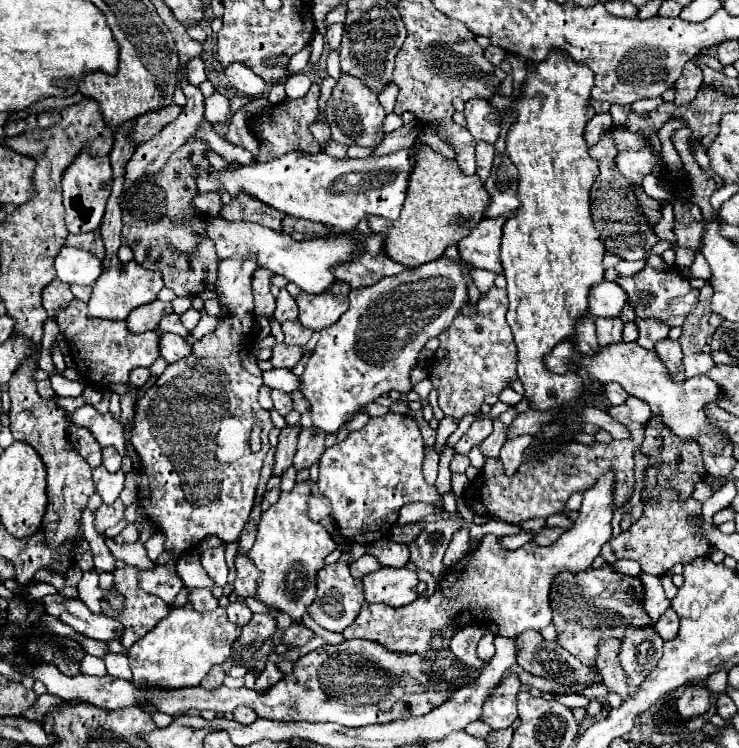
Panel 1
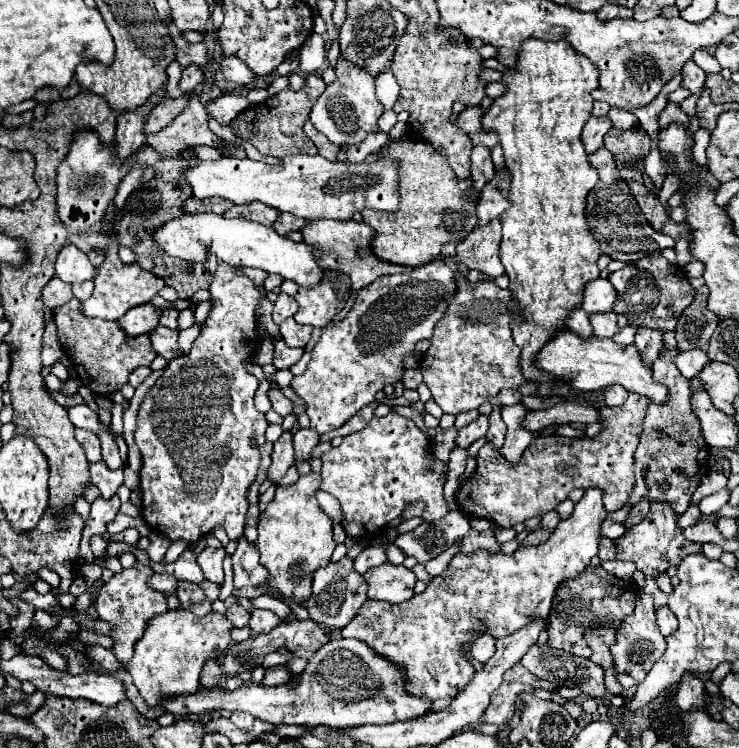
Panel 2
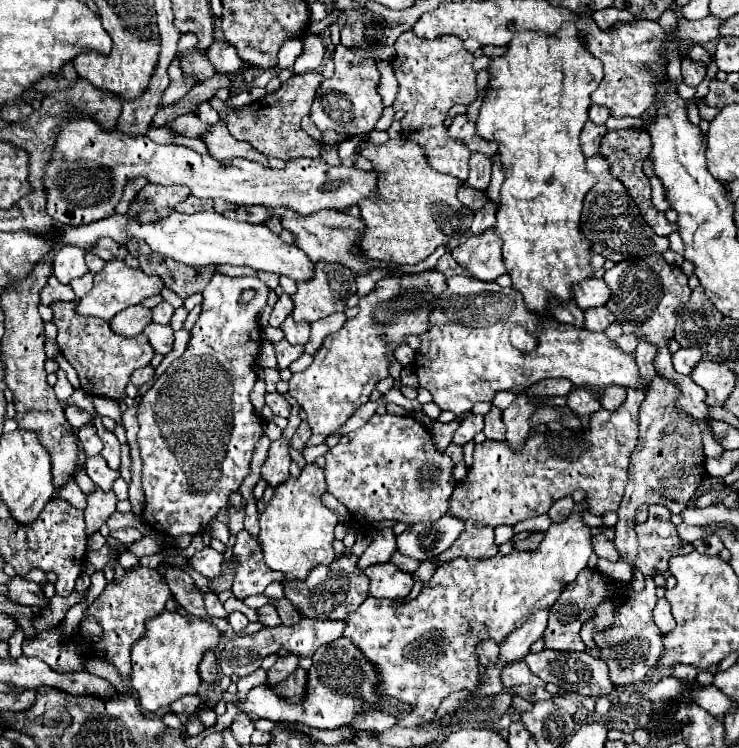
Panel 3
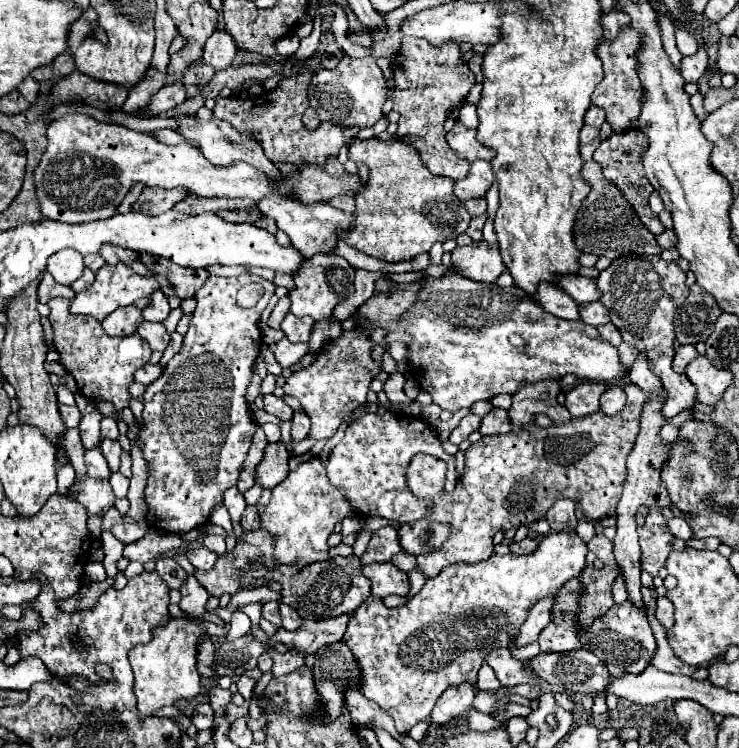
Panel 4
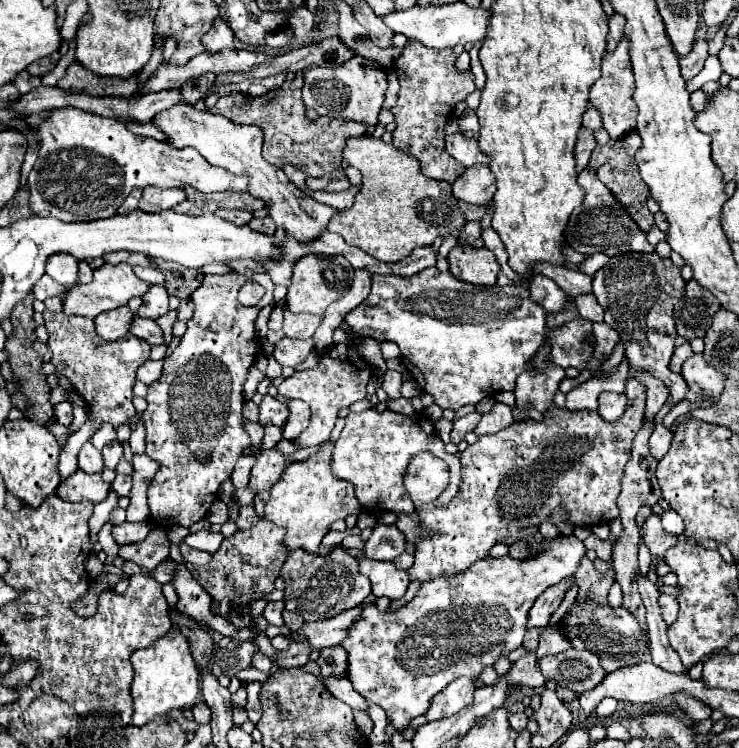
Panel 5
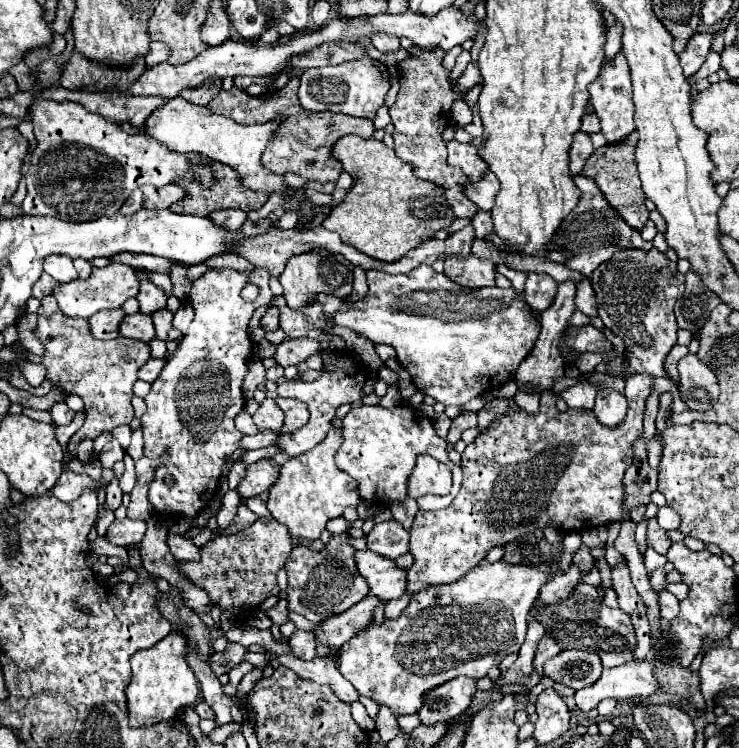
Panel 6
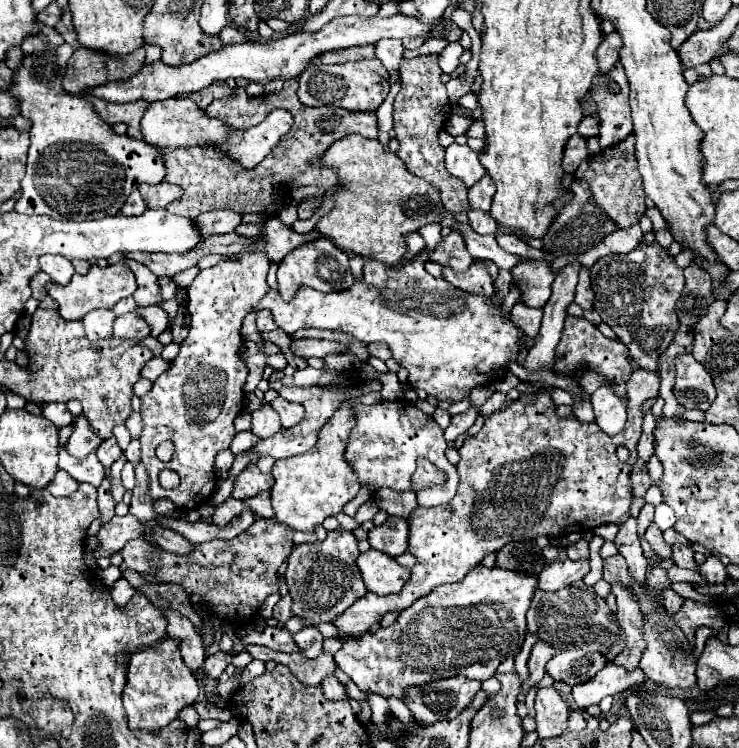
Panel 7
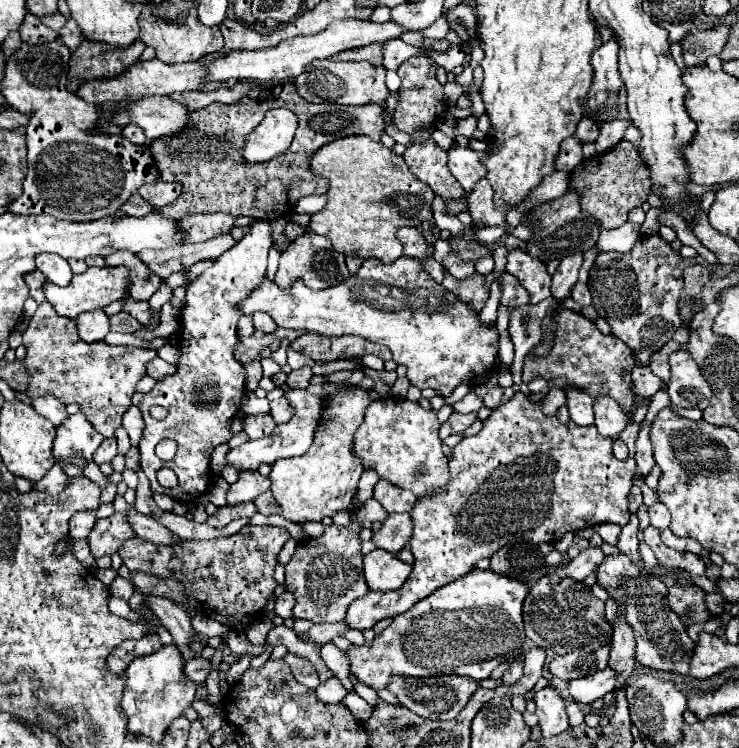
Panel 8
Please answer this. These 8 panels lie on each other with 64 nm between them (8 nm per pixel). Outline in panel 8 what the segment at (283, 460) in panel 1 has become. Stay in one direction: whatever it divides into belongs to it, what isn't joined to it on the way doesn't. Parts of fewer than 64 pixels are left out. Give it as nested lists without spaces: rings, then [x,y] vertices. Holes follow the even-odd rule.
[[[240,472],[238,482],[228,486],[226,502],[228,506],[236,506],[242,502],[256,500],[262,492],[270,488],[270,480],[264,478],[260,472]]]

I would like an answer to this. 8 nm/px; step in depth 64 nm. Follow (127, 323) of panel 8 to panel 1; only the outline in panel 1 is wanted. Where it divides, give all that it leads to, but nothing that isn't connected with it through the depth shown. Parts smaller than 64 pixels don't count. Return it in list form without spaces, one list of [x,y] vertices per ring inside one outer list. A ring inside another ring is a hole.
[[[162,332],[160,334],[160,356],[166,362],[176,362],[184,356],[188,356],[190,346],[184,342],[184,338],[170,334],[170,332]]]

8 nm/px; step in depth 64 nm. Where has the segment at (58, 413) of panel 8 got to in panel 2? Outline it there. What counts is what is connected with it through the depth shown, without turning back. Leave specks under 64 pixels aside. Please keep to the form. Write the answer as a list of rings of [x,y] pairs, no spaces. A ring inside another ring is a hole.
[[[72,406],[72,408],[68,408],[68,416],[76,428],[86,428],[86,430],[98,432],[98,428],[102,426],[98,416],[88,406]]]

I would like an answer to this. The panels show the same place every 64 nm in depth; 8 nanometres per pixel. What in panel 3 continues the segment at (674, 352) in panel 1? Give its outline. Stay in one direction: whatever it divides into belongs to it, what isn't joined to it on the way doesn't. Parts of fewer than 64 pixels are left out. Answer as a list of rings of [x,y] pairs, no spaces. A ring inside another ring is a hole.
[[[656,376],[650,382],[650,388],[646,390],[646,400],[640,406],[640,436],[630,456],[630,476],[624,498],[618,508],[618,524],[614,538],[614,546],[620,554],[620,560],[632,564],[632,568],[636,568],[634,562],[638,556],[638,540],[634,532],[636,508],[644,502],[656,502],[666,506],[672,514],[678,514],[686,508],[684,500],[688,500],[688,496],[696,492],[704,474],[704,466],[698,466],[700,460],[704,460],[700,428],[694,424],[694,418],[690,414],[674,410],[676,396],[676,386]]]

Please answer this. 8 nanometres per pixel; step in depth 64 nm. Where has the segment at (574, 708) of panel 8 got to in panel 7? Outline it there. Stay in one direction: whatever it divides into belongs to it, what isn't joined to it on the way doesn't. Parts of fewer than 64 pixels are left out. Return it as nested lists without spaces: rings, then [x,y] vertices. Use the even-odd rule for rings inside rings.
[[[570,709],[570,716],[568,719],[568,729],[579,732],[587,726],[587,721],[583,716],[582,710]]]

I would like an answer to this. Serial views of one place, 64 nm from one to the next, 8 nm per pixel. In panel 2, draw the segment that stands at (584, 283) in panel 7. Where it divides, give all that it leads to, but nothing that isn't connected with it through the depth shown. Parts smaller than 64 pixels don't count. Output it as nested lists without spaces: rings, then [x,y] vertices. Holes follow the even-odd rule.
[[[596,312],[596,314],[590,314],[590,324],[592,324],[594,336],[612,338],[618,332],[616,318],[618,316],[614,312]]]

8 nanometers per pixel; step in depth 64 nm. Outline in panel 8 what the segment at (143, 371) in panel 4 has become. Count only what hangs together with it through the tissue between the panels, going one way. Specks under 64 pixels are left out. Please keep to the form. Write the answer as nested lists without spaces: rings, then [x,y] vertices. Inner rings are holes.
[[[156,356],[154,360],[150,360],[148,366],[146,366],[146,374],[152,376],[152,378],[156,378],[156,380],[162,380],[162,378],[166,378],[166,376],[172,376],[174,372],[176,372],[176,366],[164,362],[164,360],[158,358],[158,356]]]

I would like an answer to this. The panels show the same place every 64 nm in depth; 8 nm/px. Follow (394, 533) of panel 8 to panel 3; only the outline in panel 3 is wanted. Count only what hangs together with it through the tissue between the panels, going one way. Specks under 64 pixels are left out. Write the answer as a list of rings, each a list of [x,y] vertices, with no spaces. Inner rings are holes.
[[[382,528],[374,534],[372,544],[366,548],[366,552],[358,560],[358,568],[364,570],[372,564],[390,562],[390,556],[396,552],[396,534],[392,528]]]

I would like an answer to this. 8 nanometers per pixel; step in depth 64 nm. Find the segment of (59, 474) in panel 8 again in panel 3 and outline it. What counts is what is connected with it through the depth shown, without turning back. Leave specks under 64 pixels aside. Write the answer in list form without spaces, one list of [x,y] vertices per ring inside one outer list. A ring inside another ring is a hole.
[[[96,486],[94,492],[90,492],[86,496],[86,532],[88,536],[98,532],[100,526],[112,516],[112,512],[116,510],[116,496],[114,492],[104,492],[100,486]]]

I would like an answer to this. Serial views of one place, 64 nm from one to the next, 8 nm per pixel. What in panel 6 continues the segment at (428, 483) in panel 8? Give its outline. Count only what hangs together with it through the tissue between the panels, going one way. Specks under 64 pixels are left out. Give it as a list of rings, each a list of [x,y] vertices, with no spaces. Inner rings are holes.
[[[378,404],[378,406],[354,406],[346,414],[342,424],[344,424],[344,442],[342,442],[340,450],[336,452],[336,464],[340,464],[340,468],[344,468],[344,472],[354,476],[354,480],[358,482],[360,498],[364,498],[368,502],[384,502],[386,498],[404,500],[406,488],[408,488],[408,476],[412,474],[416,456],[420,456],[420,454],[428,454],[428,456],[440,460],[442,464],[452,468],[452,476],[454,476],[450,494],[446,494],[446,496],[426,494],[426,496],[418,498],[420,510],[446,508],[456,498],[460,484],[462,484],[462,470],[460,470],[460,466],[452,464],[448,460],[448,454],[446,454],[448,442],[436,434],[434,422],[430,418],[422,416],[422,418],[414,418],[414,420],[402,420],[400,404],[392,406],[392,408],[384,408]]]

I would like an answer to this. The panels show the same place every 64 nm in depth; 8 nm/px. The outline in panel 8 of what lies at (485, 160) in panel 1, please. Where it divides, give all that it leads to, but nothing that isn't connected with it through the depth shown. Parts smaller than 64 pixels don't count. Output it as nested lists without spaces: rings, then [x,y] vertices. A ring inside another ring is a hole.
[[[488,178],[480,180],[472,194],[468,194],[468,208],[472,214],[472,220],[476,224],[484,226],[504,226],[506,222],[506,212],[496,210],[494,202],[494,188],[488,184]]]

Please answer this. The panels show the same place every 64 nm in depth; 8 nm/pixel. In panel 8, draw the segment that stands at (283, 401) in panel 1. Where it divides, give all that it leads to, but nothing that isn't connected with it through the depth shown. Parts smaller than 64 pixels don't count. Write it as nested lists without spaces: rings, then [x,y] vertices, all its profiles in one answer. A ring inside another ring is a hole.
[[[246,416],[244,420],[244,432],[250,440],[256,440],[256,438],[264,438],[272,432],[272,428],[276,426],[276,422],[270,418],[270,416]]]

